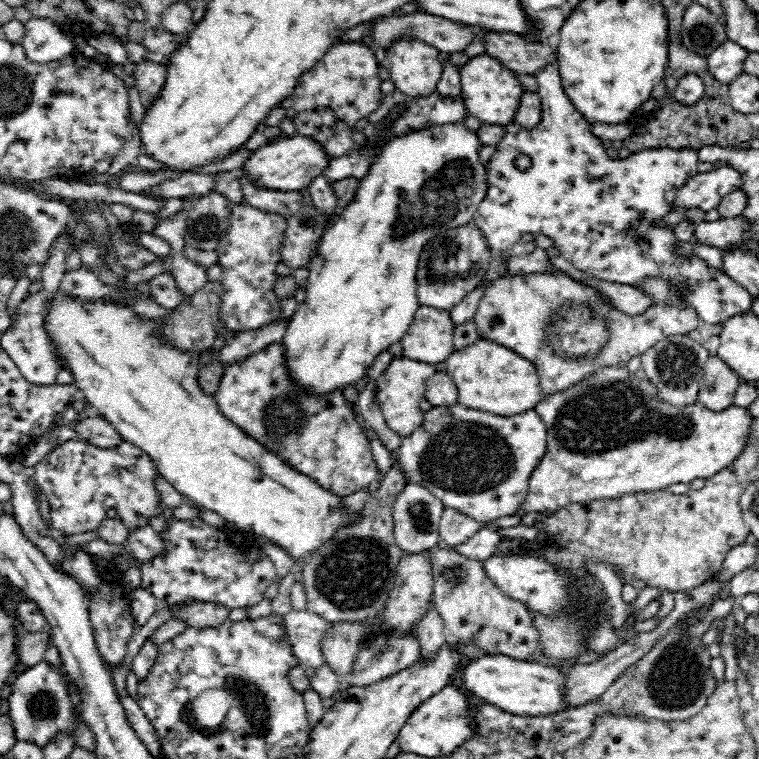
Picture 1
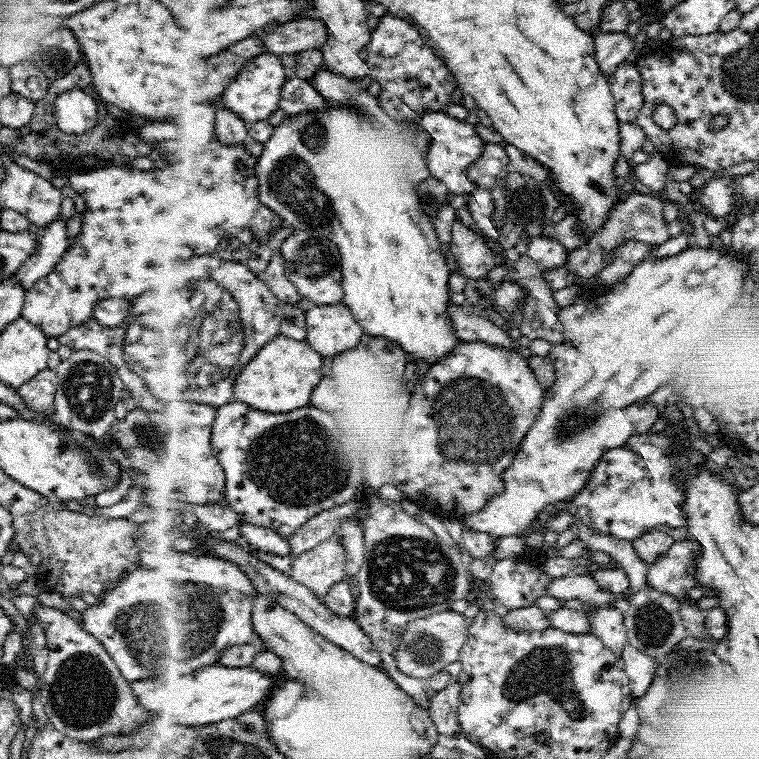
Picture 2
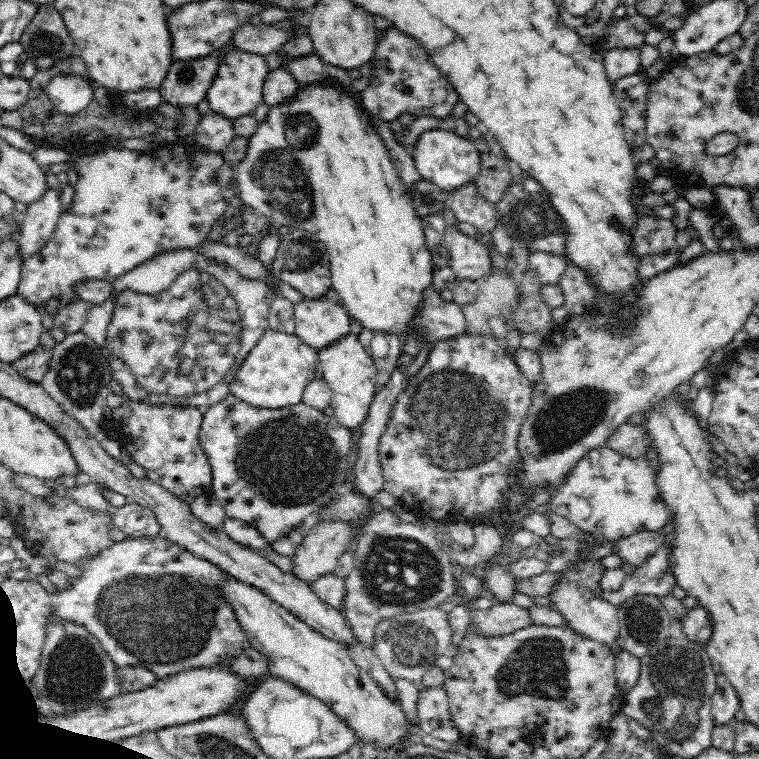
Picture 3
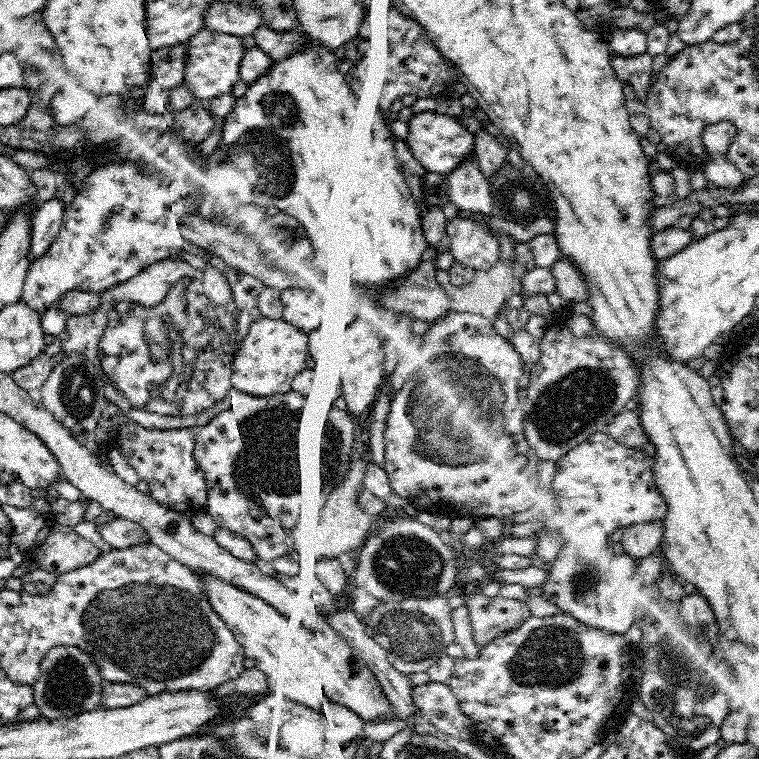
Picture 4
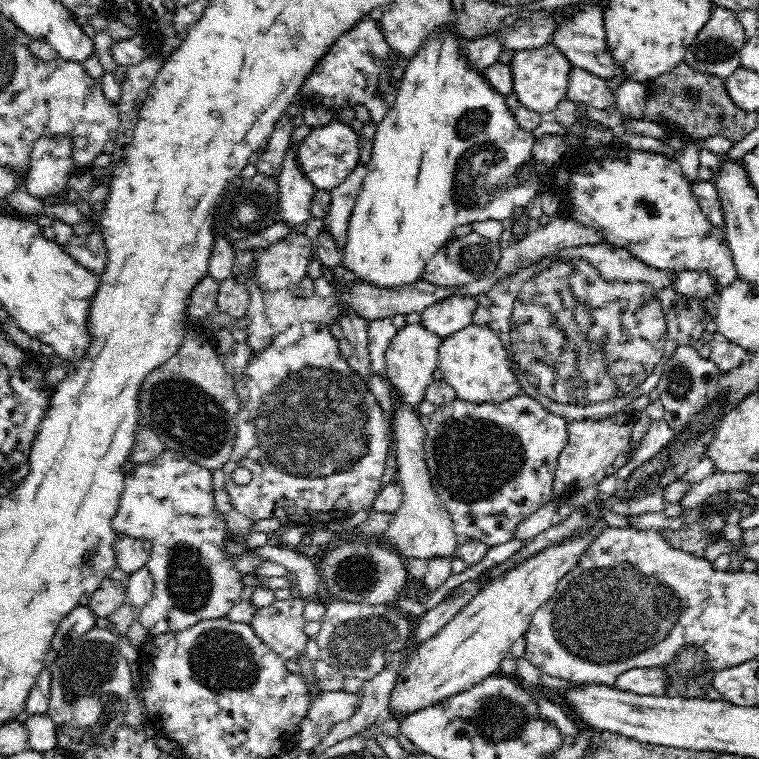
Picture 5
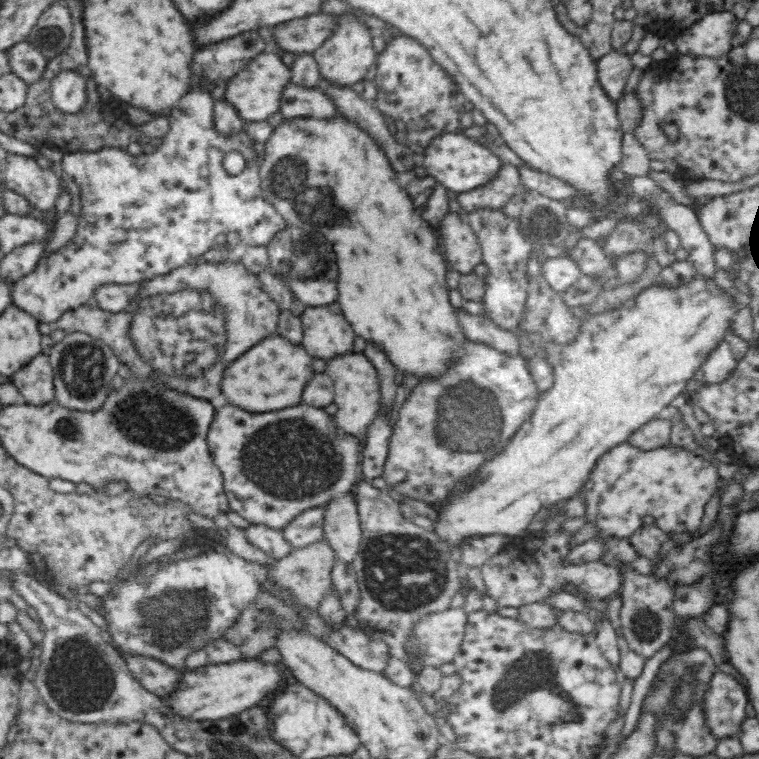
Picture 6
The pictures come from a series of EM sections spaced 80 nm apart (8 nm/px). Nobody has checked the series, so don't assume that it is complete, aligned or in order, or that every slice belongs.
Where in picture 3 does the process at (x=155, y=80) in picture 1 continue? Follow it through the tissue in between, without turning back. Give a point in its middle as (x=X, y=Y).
(x=618, y=62)

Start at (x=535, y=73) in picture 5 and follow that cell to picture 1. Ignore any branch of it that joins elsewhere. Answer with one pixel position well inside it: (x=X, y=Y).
(x=493, y=92)

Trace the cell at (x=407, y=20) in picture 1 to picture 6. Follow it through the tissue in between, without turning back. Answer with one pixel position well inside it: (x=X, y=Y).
(x=306, y=35)

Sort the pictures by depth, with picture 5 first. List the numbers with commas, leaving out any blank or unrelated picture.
5, 4, 3, 2, 6, 1

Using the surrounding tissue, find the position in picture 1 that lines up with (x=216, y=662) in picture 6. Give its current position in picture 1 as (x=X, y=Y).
(x=542, y=662)

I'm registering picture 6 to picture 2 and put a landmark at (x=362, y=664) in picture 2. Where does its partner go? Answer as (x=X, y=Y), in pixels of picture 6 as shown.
(x=354, y=662)

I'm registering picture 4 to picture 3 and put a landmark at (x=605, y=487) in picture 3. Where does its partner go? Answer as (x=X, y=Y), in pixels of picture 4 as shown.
(x=612, y=473)

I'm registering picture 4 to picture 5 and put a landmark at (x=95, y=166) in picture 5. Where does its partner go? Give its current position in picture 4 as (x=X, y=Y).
(x=668, y=152)

